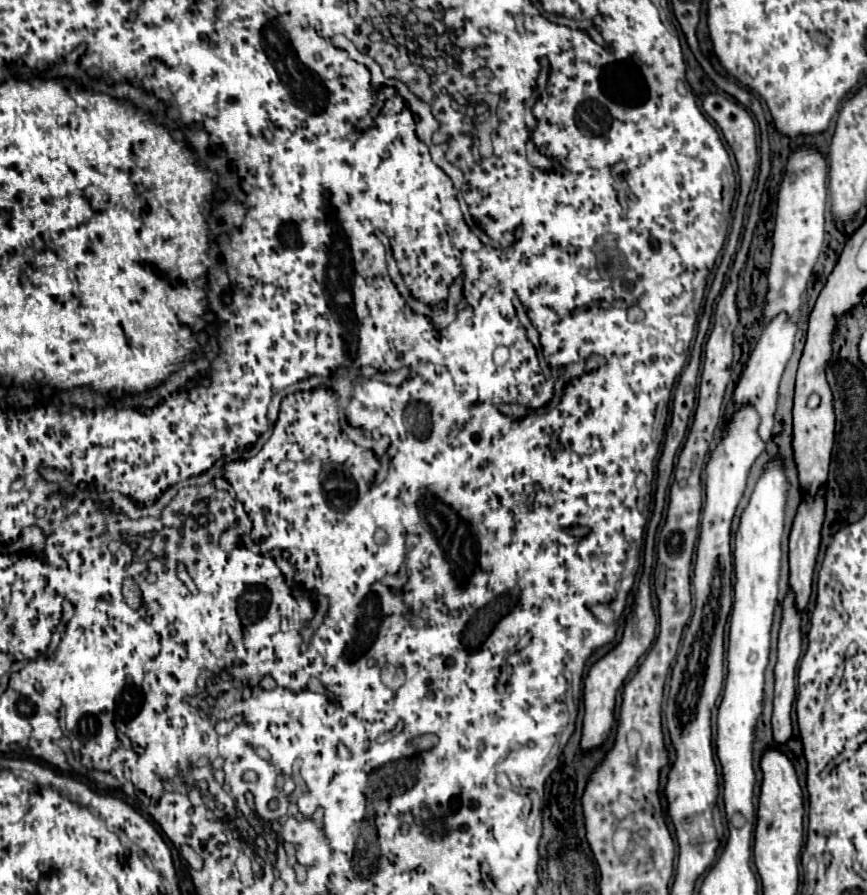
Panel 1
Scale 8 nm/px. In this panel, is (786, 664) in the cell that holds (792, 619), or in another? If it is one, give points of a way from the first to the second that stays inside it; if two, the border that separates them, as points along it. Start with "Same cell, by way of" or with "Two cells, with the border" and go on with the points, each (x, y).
Same cell, by way of (793, 642)

